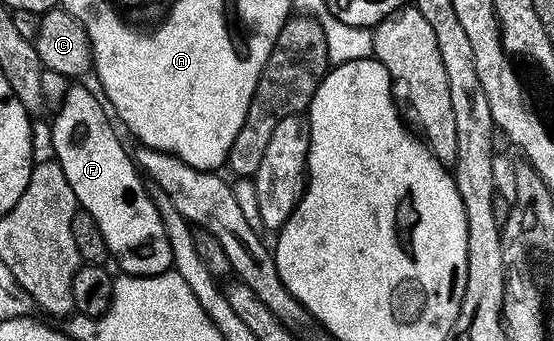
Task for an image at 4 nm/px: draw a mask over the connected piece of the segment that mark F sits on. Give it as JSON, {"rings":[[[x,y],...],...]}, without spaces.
{"rings":[[[85,83],[68,86],[65,101],[52,114],[55,160],[63,167],[63,175],[67,175],[78,206],[99,223],[99,231],[103,231],[103,239],[107,239],[110,258],[121,264],[120,272],[134,277],[164,274],[172,266],[173,252],[167,243],[167,231],[163,231],[163,219],[159,219],[159,211],[149,198],[146,182],[141,182],[142,174],[130,150],[125,150],[113,134],[114,122],[106,106],[96,92],[93,94],[81,84]]]}

